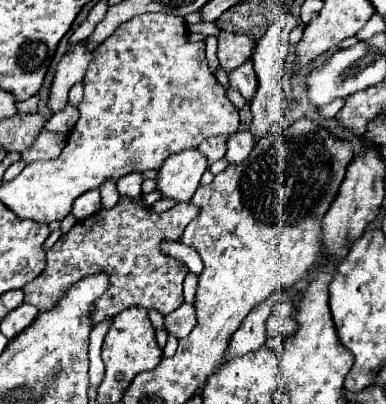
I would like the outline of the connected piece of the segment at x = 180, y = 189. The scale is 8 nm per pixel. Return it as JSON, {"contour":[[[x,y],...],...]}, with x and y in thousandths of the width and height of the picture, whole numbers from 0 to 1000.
{"contour":[[[474,371],[464,381],[448,381],[433,391],[433,401],[422,401],[402,441],[417,490],[490,500],[531,421],[536,396],[510,371]]]}

